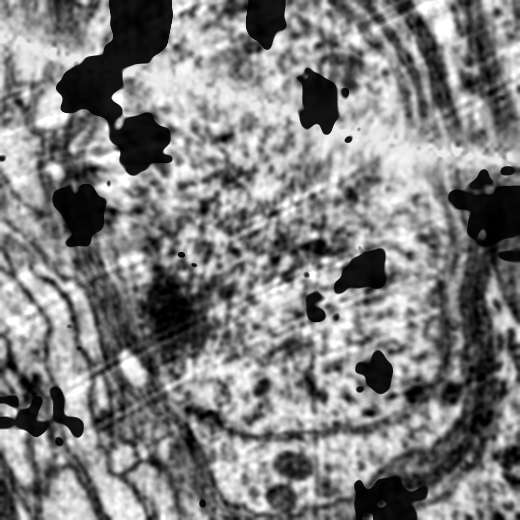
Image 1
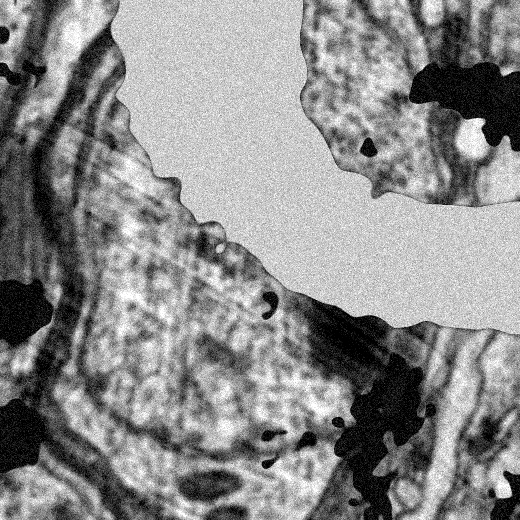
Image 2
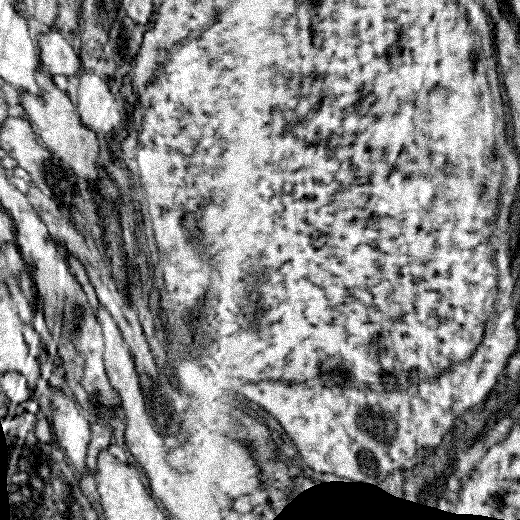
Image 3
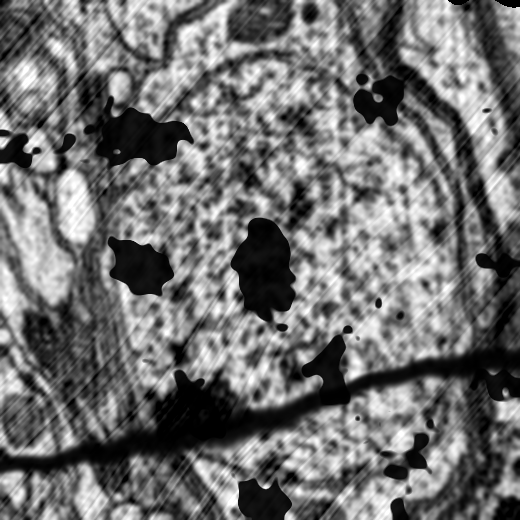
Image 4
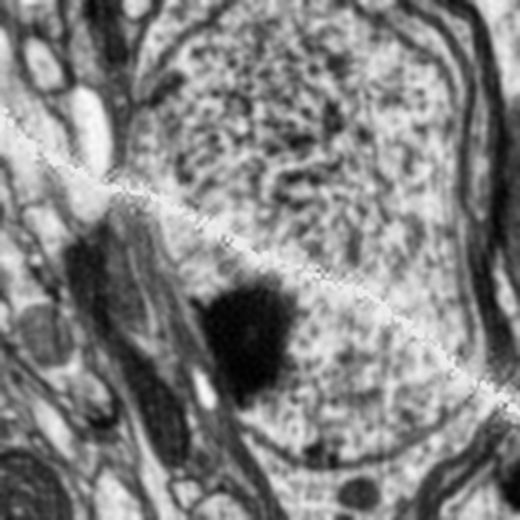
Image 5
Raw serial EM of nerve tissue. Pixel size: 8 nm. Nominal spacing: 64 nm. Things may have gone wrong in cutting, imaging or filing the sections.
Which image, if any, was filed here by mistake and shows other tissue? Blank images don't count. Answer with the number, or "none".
none

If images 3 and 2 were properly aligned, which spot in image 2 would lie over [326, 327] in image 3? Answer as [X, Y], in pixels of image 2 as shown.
[258, 392]

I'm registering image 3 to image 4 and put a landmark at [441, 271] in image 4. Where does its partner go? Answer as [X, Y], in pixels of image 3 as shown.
[479, 106]

